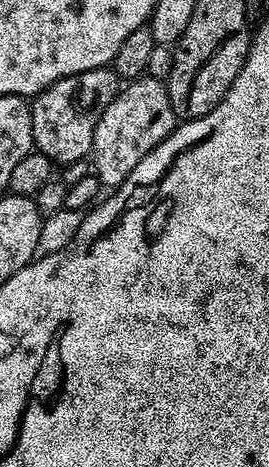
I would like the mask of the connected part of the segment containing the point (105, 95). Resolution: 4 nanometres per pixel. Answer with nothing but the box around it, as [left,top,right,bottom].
[31,67,119,167]

